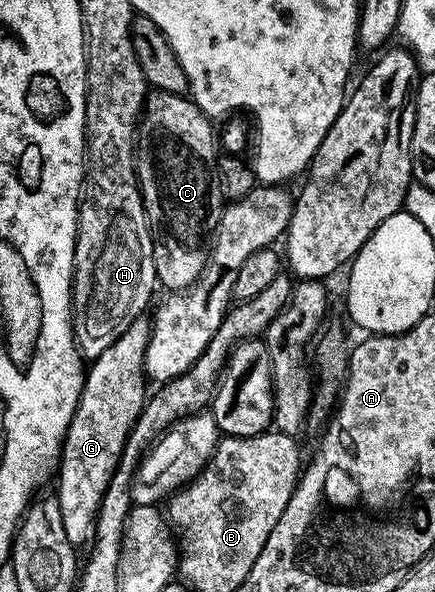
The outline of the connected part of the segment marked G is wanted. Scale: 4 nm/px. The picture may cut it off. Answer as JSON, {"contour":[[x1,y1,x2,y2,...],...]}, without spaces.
{"contour":[[141,317,129,324,129,328,121,332,121,336,117,336,117,340,113,340,113,344,109,344,101,356,93,359,83,379,83,391,67,435,63,437,57,467,61,524,65,524,65,536,69,536,71,545,76,548,82,547,82,542,86,543,92,537,99,504,148,397,149,390,143,387,143,358,150,339,151,322]]}

